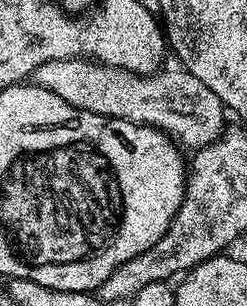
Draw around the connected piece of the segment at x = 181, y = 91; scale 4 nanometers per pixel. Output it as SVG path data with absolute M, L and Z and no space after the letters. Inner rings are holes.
M75 57L42 63L42 67L38 67L35 71L34 81L46 91L54 91L58 99L66 99L66 103L70 103L70 107L75 109L161 129L185 150L195 151L213 145L226 128L224 122L226 110L223 103L218 99L218 95L214 95L214 91L210 91L210 87L206 87L206 83L194 79L194 75L190 75L183 67L168 68L164 67L157 72L141 75L132 73L128 69L116 69L113 65L102 65L98 61Z

